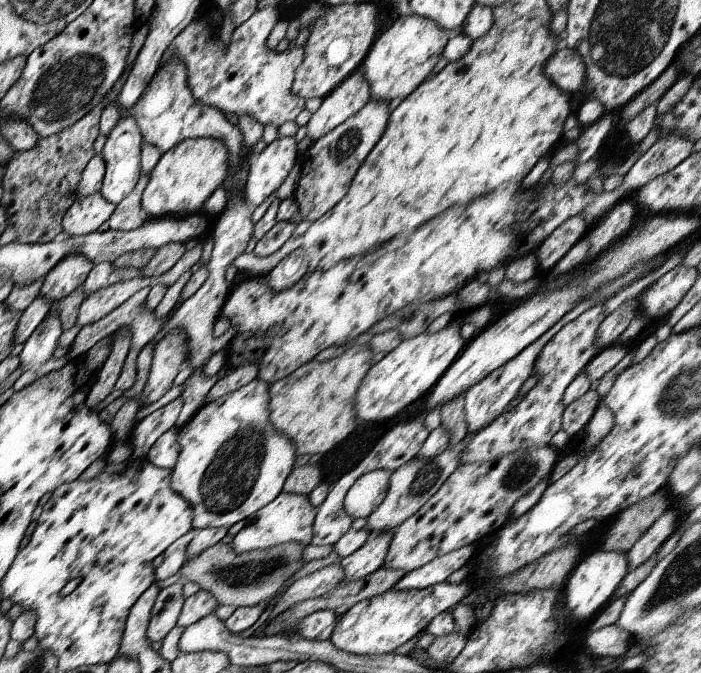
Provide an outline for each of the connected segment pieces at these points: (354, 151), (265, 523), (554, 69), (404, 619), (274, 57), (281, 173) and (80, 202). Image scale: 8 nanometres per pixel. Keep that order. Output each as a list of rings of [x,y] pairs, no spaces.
[[[370,99],[355,115],[349,116],[327,135],[312,142],[303,158],[298,187],[292,195],[298,203],[304,221],[318,220],[342,200],[350,188],[350,180],[382,138],[390,115],[390,106],[386,101]]]
[[[282,491],[270,504],[260,508],[254,515],[247,516],[245,526],[235,535],[231,545],[237,553],[243,553],[275,547],[288,541],[306,544],[308,540],[312,540],[316,513],[317,507],[311,503],[309,495]]]
[[[563,45],[548,59],[544,72],[558,88],[571,94],[582,91],[587,79],[580,53]]]
[[[474,580],[460,584],[444,581],[423,589],[390,589],[382,594],[364,599],[350,607],[336,623],[330,640],[332,644],[347,653],[357,655],[383,655],[392,653],[404,642],[422,633],[427,624],[441,612],[452,608],[474,592]]]
[[[273,7],[256,12],[234,29],[231,44],[226,50],[219,42],[219,30],[213,28],[206,18],[198,16],[173,38],[161,63],[173,56],[180,57],[187,66],[188,84],[193,96],[201,103],[216,107],[224,114],[249,114],[263,126],[278,128],[285,122],[294,121],[305,108],[305,100],[293,95],[291,89],[296,69],[305,57],[303,47],[298,49],[291,44],[282,53],[266,47],[266,39],[277,24],[278,16],[278,8]]]
[[[276,137],[253,158],[248,168],[243,194],[246,202],[255,208],[272,192],[276,192],[294,164],[298,161],[294,137]]]
[[[101,191],[79,197],[65,212],[62,226],[65,236],[84,236],[94,232],[112,216],[116,205],[108,202]]]

